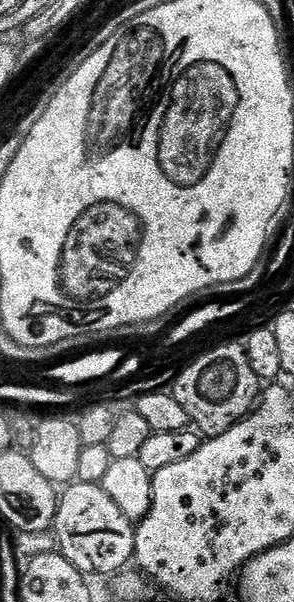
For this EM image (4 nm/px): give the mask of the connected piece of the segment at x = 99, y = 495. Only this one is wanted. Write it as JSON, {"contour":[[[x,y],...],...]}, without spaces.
{"contour":[[[73,482],[59,493],[54,525],[55,547],[64,555],[66,562],[84,573],[85,577],[112,576],[123,570],[133,559],[133,521],[118,510],[114,498],[106,494],[99,484]]]}

